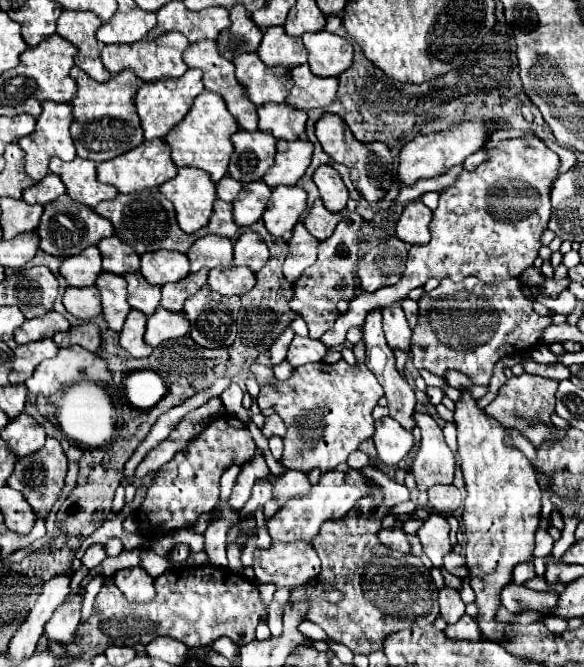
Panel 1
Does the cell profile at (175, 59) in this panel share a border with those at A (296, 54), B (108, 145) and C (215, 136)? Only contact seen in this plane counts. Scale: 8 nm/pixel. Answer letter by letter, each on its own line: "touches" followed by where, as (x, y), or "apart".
A: apart
B: touches (131, 73)
C: apart

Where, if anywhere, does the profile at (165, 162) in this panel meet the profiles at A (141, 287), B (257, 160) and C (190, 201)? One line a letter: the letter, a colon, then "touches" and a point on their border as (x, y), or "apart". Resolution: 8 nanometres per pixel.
A: apart
B: apart
C: touches (169, 178)

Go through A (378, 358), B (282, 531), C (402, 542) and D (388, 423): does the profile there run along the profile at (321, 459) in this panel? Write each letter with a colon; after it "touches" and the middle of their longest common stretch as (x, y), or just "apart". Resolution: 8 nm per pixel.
A: touches (370, 370)
B: touches (334, 468)
C: apart
D: touches (374, 429)

